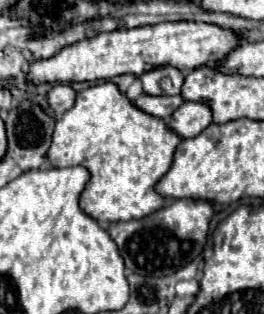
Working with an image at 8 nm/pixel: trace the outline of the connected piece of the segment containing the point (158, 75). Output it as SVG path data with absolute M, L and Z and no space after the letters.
M156 67L140 79L148 95L180 95L184 83L184 75L176 67Z

